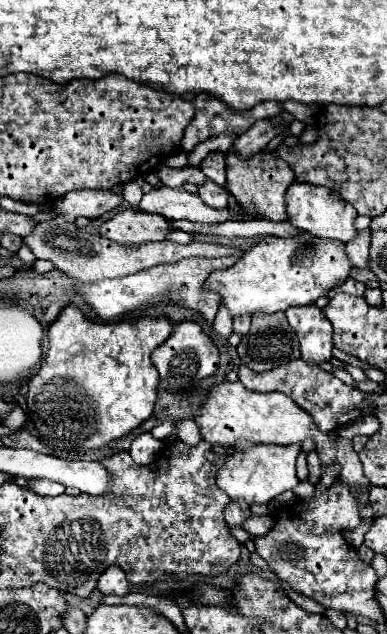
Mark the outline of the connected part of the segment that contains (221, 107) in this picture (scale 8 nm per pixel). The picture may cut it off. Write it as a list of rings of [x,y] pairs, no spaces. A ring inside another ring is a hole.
[[[199,93],[199,95],[195,97],[193,105],[195,105],[195,117],[193,117],[193,121],[187,125],[185,137],[183,137],[183,143],[181,143],[181,147],[183,147],[185,153],[193,151],[193,147],[195,147],[197,143],[201,143],[201,141],[205,141],[205,139],[209,139],[209,137],[217,137],[219,133],[225,133],[225,131],[227,131],[227,133],[237,133],[237,135],[241,135],[241,133],[247,131],[257,119],[271,119],[271,117],[275,117],[275,115],[279,115],[279,113],[283,111],[281,103],[273,103],[273,101],[259,103],[259,105],[255,105],[253,109],[247,109],[247,111],[235,111],[235,109],[227,107],[223,101],[219,101],[219,99],[211,97],[211,95],[207,95],[207,93]]]

